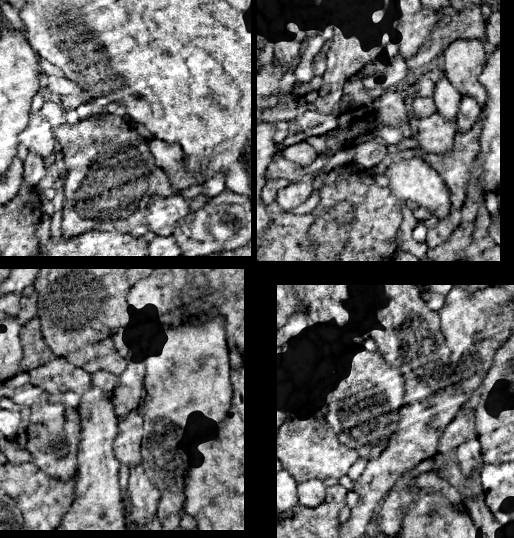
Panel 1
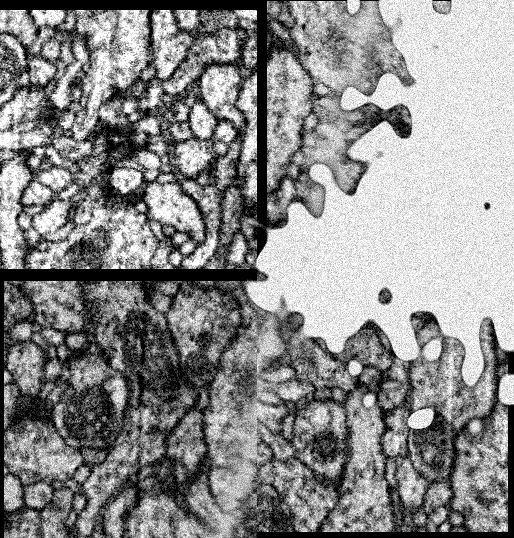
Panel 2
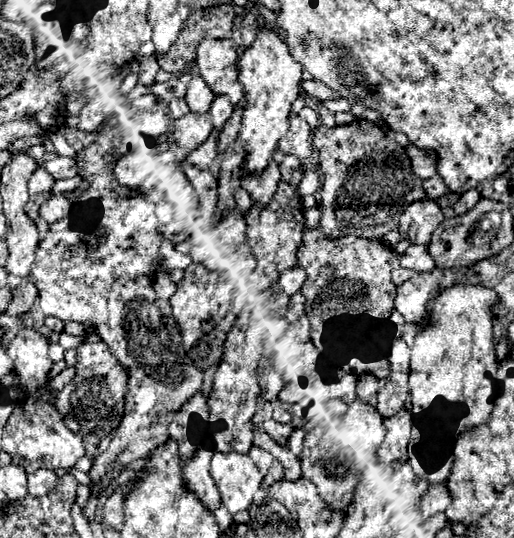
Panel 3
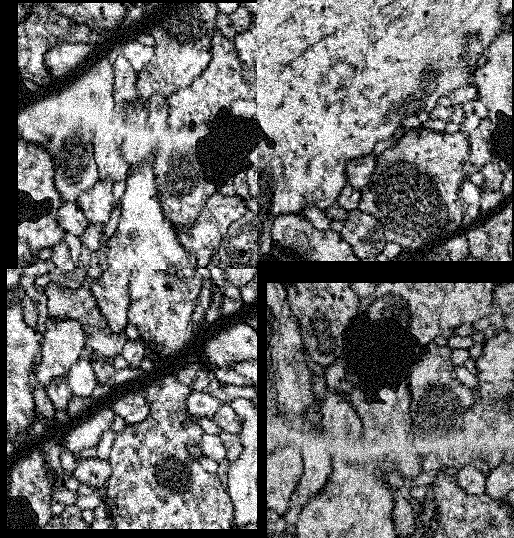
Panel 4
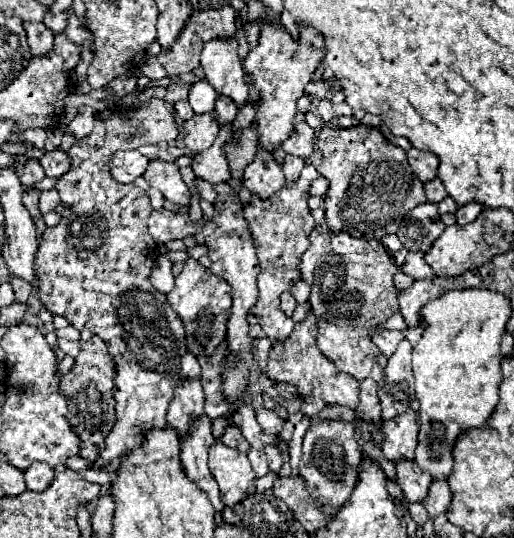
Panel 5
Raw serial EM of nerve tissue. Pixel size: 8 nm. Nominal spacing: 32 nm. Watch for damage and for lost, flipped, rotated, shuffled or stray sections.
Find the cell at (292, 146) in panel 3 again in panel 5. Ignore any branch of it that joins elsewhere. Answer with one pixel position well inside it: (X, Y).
(301, 143)

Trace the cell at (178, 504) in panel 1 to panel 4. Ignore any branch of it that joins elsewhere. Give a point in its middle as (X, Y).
(70, 219)

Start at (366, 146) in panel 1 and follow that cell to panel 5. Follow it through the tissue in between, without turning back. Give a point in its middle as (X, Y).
(125, 166)

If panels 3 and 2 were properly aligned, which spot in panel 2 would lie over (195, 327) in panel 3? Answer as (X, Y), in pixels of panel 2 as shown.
(192, 340)

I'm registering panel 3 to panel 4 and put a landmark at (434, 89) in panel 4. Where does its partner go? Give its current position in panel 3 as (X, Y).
(344, 82)

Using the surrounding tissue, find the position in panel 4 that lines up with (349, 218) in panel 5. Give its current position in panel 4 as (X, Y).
(437, 225)

